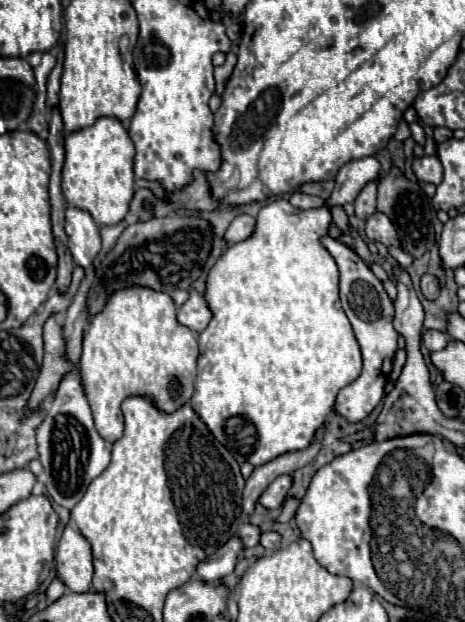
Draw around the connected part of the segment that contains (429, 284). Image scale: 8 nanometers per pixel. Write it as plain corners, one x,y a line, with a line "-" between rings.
424,274
422,280
420,280
420,290
426,298
430,300
436,300
438,294
440,294
440,284
438,284
438,278
432,276
432,274

